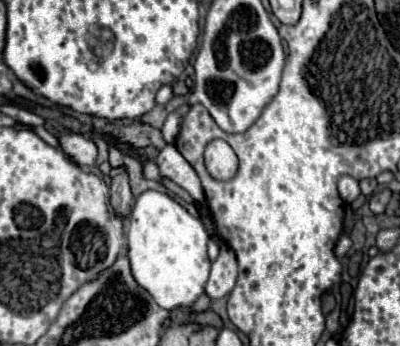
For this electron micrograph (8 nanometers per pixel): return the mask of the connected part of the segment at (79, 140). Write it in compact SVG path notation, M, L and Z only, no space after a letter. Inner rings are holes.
M68 133L58 137L58 147L80 167L94 167L98 149L90 137L84 137L80 133Z

